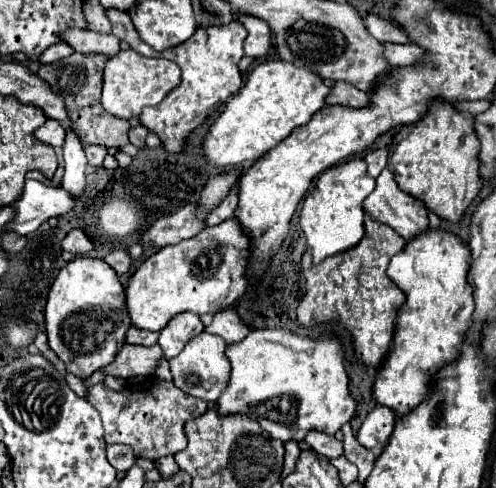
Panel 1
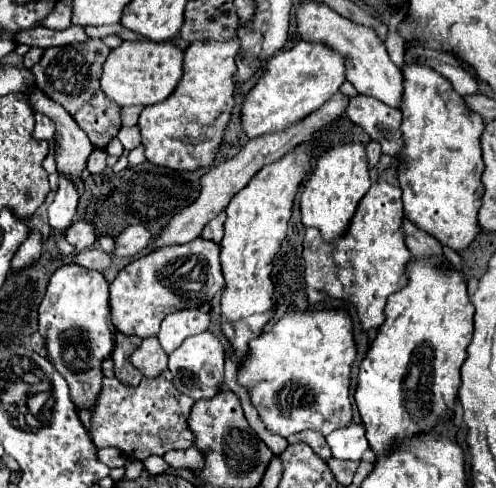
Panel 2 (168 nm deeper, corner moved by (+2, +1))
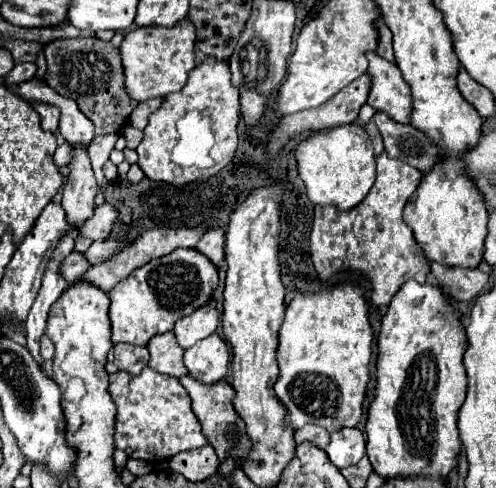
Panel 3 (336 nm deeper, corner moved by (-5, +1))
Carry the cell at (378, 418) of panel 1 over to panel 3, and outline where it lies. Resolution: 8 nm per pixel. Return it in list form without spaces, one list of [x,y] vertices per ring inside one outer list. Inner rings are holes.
[[[344,427],[336,433],[332,433],[330,443],[324,451],[332,465],[336,465],[338,469],[344,469],[348,465],[356,465],[364,457],[366,441],[356,427],[352,427],[352,429]]]

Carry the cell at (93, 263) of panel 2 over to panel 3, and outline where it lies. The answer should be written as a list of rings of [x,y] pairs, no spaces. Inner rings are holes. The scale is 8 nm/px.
[[[70,253],[60,265],[60,275],[68,283],[74,283],[80,277],[80,273],[84,273],[86,269],[88,269],[88,261],[84,261],[84,255],[82,253]]]

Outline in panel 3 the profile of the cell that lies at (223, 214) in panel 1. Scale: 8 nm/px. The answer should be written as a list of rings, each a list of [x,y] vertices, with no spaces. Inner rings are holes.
[[[210,229],[196,243],[196,251],[206,255],[216,267],[220,267],[224,261],[224,235],[226,233],[222,229]]]

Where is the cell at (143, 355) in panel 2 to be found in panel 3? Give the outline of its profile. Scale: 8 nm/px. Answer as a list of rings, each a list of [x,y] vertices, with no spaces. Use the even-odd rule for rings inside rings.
[[[162,333],[152,337],[148,343],[148,351],[150,351],[148,365],[154,371],[176,379],[180,379],[182,375],[188,375],[188,369],[184,369],[184,363],[182,363],[184,349],[178,345],[174,333]]]

